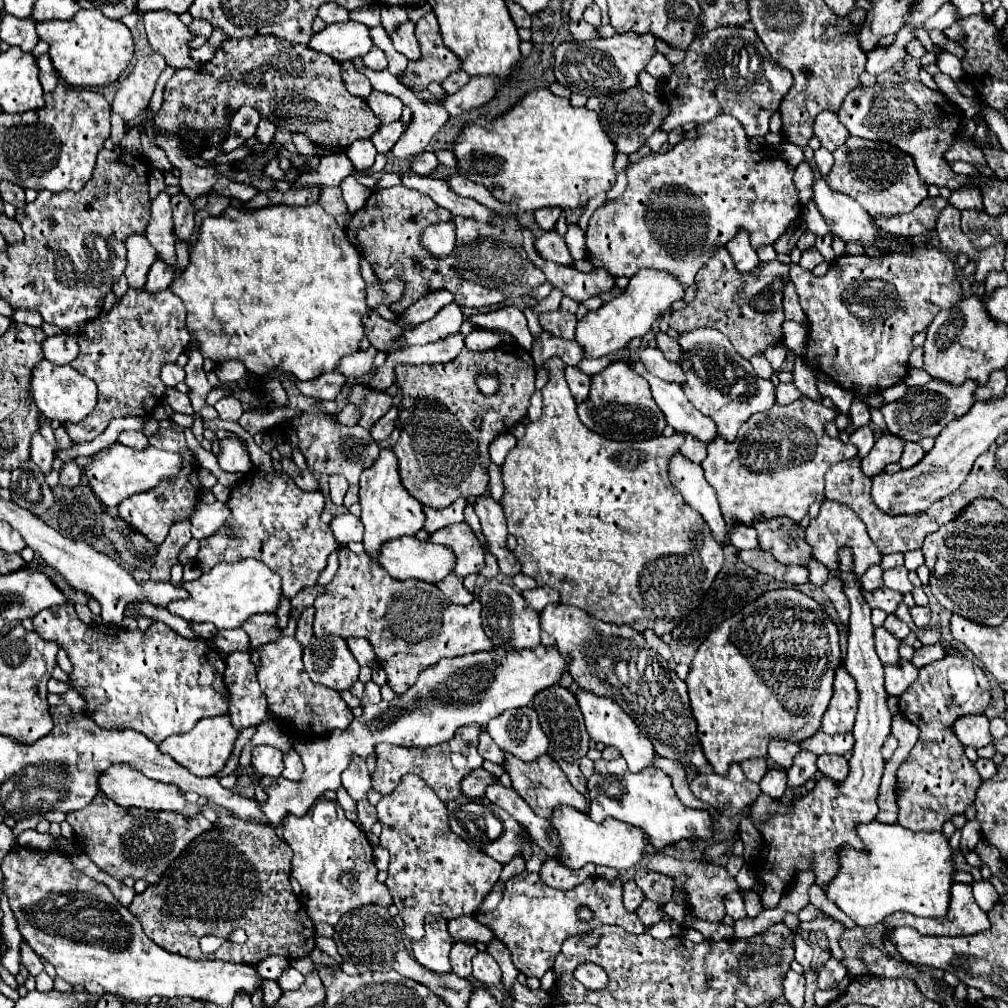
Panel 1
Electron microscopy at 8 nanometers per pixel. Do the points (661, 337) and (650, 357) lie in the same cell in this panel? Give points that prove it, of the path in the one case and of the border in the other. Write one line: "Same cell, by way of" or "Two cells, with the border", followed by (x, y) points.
Two cells, with the border (657, 347), (659, 348), (659, 351), (662, 351), (662, 354), (668, 360), (678, 363)

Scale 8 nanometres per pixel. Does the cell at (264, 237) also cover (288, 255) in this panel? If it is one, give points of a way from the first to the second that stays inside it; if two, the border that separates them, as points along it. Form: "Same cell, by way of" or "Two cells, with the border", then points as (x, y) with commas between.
Same cell, by way of (289, 254)

